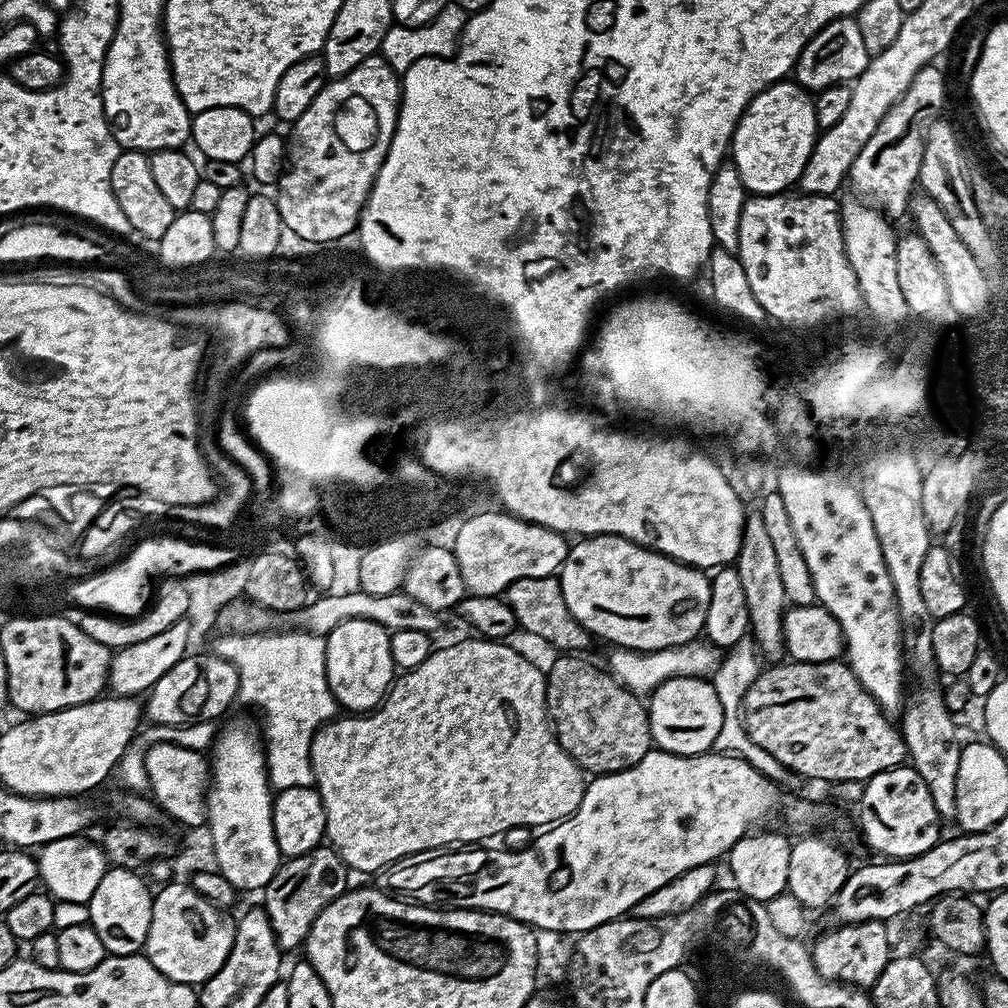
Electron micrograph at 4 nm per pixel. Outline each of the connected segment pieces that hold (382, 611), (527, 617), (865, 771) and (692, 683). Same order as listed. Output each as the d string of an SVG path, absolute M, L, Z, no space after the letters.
M359 590L342 594L334 593L328 592L319 595L318 597L320 598L316 600L314 598L300 609L283 613L280 620L286 623L283 625L291 629L306 631L323 637L327 637L334 630L335 626L351 619L378 622L390 632L396 630L422 630L423 632L434 634L442 626L439 613L430 611L428 607L415 601L414 598L410 598L402 590L390 595L370 595Z
M559 575L543 576L542 578L518 578L502 593L502 599L514 610L519 631L529 632L537 636L544 644L549 644L560 654L584 654L594 643L592 633L587 632L570 614L570 606L566 606L566 598L562 598L562 586Z
M840 660L818 662L817 664L787 663L776 664L773 668L765 667L761 671L759 678L752 683L750 690L746 690L746 694L744 695L744 706L742 709L744 730L754 742L758 742L758 746L762 746L762 750L766 750L766 754L778 758L781 766L790 772L799 774L805 781L832 780L831 782L839 782L842 780L862 780L867 782L874 774L885 772L891 768L899 768L905 763L908 747L904 745L904 738L901 736L897 725L893 721L892 724L888 721L891 720L889 713L880 709L878 702L860 685L858 678L849 670L847 663L841 662Z
M679 676L660 683L648 700L653 745L661 752L699 756L711 751L722 730L722 704L709 679Z

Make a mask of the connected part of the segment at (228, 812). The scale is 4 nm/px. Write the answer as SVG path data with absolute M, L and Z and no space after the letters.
M248 728L226 729L218 736L218 744L220 740L224 749L210 760L212 785L206 825L214 838L219 871L238 890L263 890L282 863L272 825L274 789L268 782L261 737L257 733L256 736Z

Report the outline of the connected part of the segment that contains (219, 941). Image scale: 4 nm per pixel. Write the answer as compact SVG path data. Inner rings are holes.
M188 882L165 883L152 897L152 921L150 922L150 934L146 934L142 952L166 978L170 978L179 984L202 986L226 962L226 958L232 949L234 934L236 933L233 921L227 920L225 913L215 908L202 894L192 889Z

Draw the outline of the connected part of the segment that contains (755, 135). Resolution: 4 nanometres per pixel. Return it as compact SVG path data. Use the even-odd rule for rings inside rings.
M785 78L759 92L744 108L732 135L730 160L742 174L742 186L751 195L778 196L799 181L817 139L813 97Z

